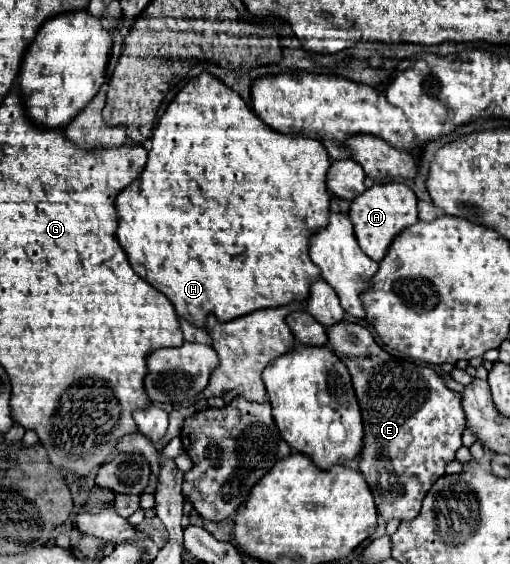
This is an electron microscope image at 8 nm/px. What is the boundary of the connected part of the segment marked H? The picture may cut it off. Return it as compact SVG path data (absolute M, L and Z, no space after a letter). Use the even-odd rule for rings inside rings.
M203 72L191 78L177 92L173 102L167 106L165 114L157 122L151 136L151 144L153 146L149 150L149 158L143 172L139 174L135 182L131 182L115 198L115 210L119 218L117 238L133 270L171 300L177 316L203 328L207 314L215 314L219 322L229 322L233 318L255 312L259 308L285 306L293 300L305 302L309 296L311 280L317 280L321 276L319 268L309 258L309 236L313 230L329 222L329 192L325 188L325 174L331 164L329 164L327 150L321 146L321 142L307 136L289 136L289 134L279 134L271 130L259 116L255 116L255 112L239 98L239 94L235 94L229 86L225 86L213 74Z

